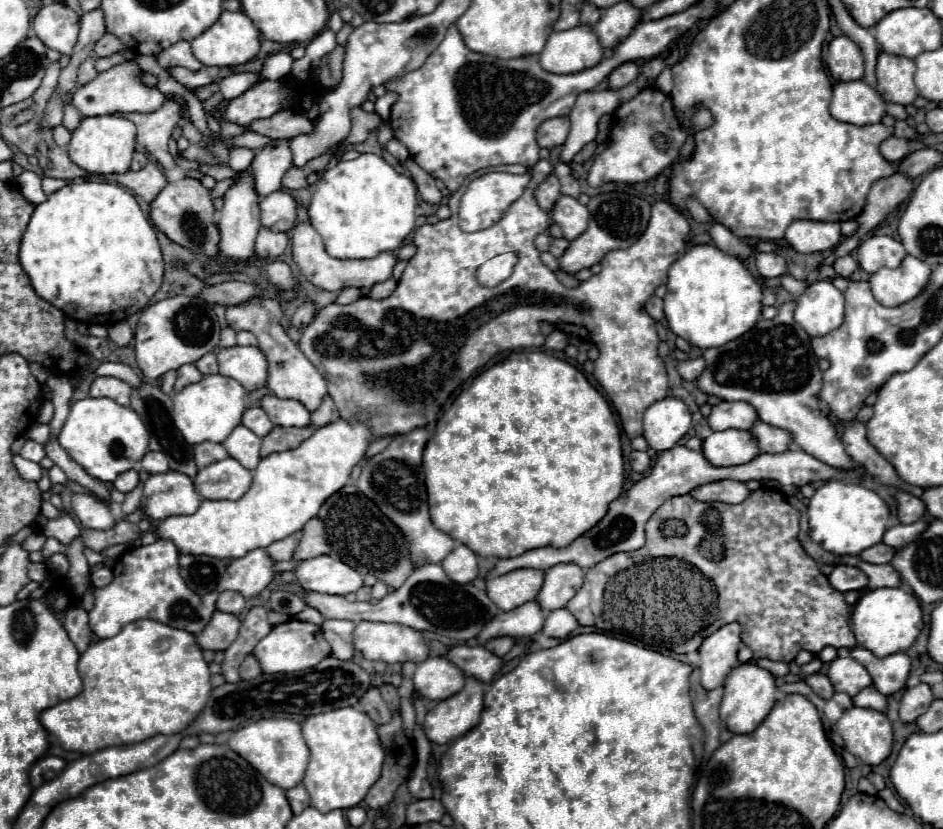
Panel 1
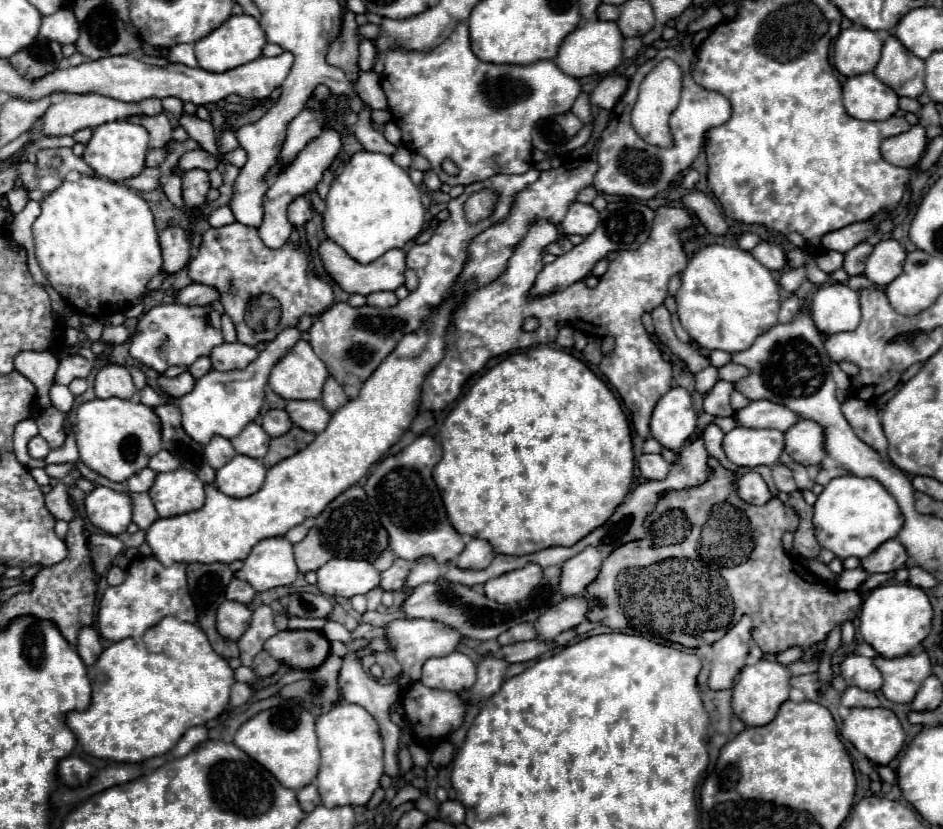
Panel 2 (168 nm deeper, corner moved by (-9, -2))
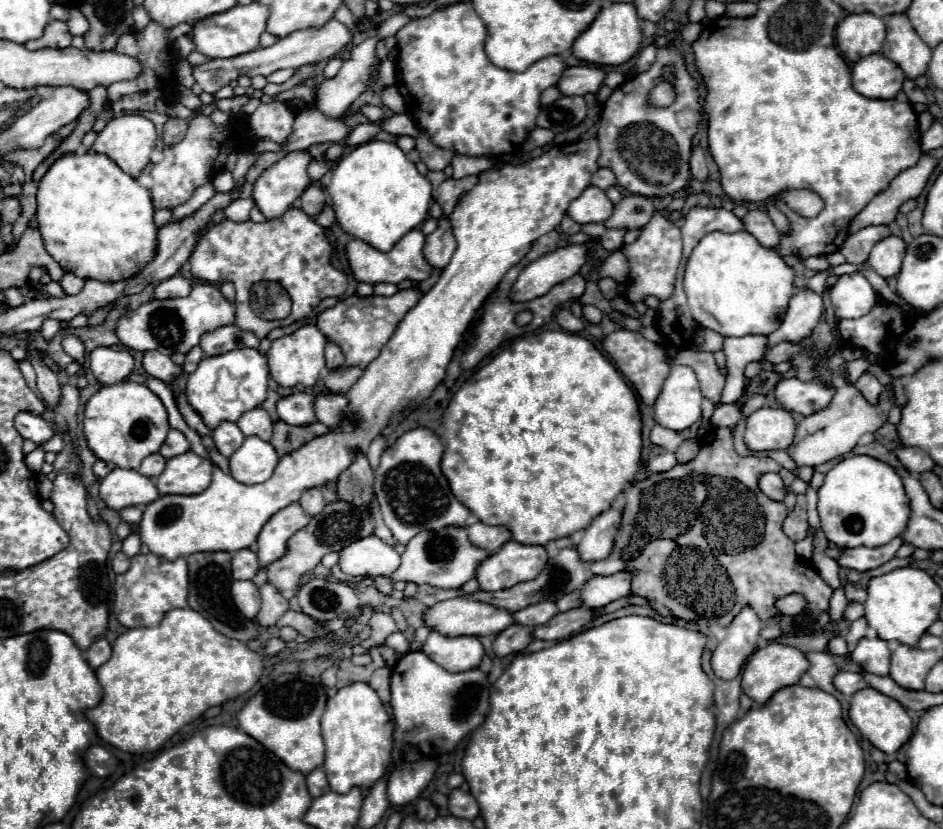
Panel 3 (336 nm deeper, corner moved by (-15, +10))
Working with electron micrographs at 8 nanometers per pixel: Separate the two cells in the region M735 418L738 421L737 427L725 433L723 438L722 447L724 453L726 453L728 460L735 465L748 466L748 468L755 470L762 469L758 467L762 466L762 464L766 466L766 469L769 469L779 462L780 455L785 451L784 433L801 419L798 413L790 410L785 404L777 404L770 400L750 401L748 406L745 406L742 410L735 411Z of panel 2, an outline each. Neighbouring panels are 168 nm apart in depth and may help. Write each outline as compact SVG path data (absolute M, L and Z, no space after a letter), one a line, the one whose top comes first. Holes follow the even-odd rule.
M770 400L750 401L742 410L735 411L738 425L747 428L776 429L785 433L788 428L799 422L800 415L785 404Z
M737 425L730 432L725 433L722 447L728 460L737 466L748 466L758 470L762 469L758 466L764 464L766 469L769 469L779 462L780 455L785 451L784 433L776 429L747 428Z

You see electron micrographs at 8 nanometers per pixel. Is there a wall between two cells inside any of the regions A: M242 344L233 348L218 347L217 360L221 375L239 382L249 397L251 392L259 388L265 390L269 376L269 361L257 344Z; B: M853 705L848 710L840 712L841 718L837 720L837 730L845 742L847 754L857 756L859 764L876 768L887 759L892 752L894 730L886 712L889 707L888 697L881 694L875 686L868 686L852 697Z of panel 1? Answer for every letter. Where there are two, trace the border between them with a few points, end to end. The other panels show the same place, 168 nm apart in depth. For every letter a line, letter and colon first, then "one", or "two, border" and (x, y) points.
A: one
B: two, border (854, 705), (871, 707), (885, 713)

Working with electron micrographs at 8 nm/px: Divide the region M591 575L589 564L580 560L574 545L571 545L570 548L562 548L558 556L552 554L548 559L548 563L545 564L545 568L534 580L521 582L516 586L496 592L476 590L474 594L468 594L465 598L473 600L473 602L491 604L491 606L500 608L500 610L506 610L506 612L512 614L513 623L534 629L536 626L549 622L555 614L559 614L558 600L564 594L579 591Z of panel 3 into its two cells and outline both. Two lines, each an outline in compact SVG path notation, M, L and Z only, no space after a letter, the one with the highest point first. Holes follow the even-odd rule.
M571 545L570 548L562 548L558 556L552 554L548 559L548 563L545 564L545 568L542 569L542 572L540 572L538 577L534 578L534 580L521 582L520 584L516 584L516 586L496 592L476 590L474 594L468 594L465 598L473 600L473 602L491 604L491 606L500 608L500 610L506 610L506 612L514 614L514 612L523 610L523 608L528 608L531 604L545 601L558 603L558 600L560 600L564 594L579 591L580 587L590 579L591 575L589 564L580 560L574 545Z
M545 601L531 604L528 608L514 612L512 619L515 624L534 629L536 626L549 622L555 614L559 614L557 603Z

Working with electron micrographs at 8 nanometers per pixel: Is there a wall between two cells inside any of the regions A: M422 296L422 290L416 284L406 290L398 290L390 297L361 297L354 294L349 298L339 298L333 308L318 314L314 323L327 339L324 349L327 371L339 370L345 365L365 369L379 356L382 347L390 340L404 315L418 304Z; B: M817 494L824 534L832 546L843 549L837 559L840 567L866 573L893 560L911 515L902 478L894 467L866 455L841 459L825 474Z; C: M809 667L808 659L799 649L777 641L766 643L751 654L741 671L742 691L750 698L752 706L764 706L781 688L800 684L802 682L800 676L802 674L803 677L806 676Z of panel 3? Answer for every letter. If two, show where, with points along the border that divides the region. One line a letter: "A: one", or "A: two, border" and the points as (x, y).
A: two, border (327, 341), (333, 341), (341, 349), (345, 364)
B: two, border (900, 536), (896, 535), (885, 543), (873, 547), (860, 545), (843, 549)
C: one

